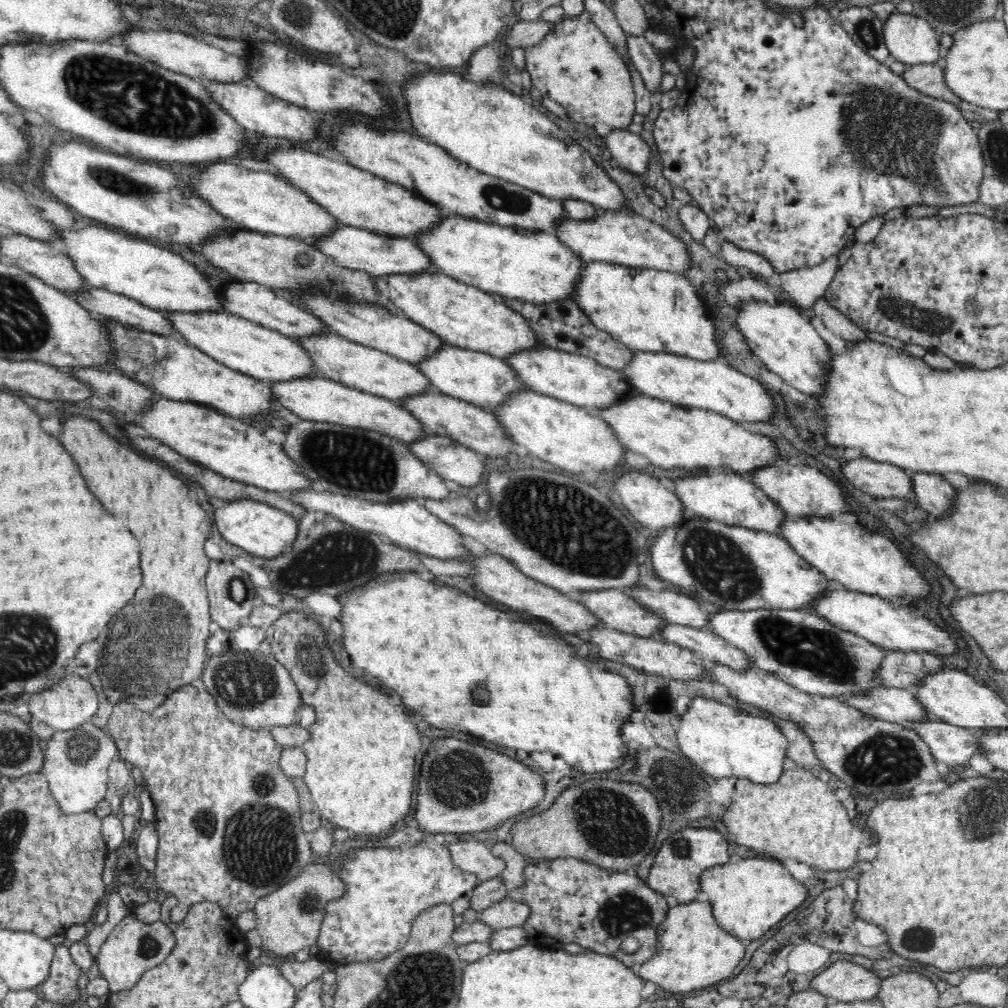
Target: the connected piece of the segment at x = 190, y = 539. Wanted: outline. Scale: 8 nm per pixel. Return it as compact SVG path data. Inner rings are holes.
M72 416L64 422L60 440L78 462L92 494L104 504L104 508L108 508L108 512L112 512L112 516L118 516L124 525L128 524L128 529L140 544L144 584L128 602L128 608L116 616L116 632L106 636L108 640L96 640L96 644L100 644L97 664L100 666L100 684L112 704L124 698L136 704L136 708L152 708L152 704L160 704L160 696L164 696L164 692L197 684L204 671L207 656L205 641L210 637L210 623L213 621L205 590L205 576L211 558L203 546L210 539L212 522L206 517L206 511L190 498L188 487L180 479L157 463L124 448L122 442L116 444L116 440L112 440L96 421L86 416Z

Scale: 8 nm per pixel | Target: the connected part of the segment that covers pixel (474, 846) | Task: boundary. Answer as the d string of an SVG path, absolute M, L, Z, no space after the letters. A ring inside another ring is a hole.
M455 838L450 840L452 842L446 842L444 845L450 851L454 864L460 870L476 875L480 882L498 877L504 870L504 860L492 854L487 842L472 842L470 838L466 841ZM454 840L458 840L458 842L454 842Z

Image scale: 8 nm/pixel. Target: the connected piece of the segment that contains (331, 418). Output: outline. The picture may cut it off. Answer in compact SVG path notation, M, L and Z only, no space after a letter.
M316 376L316 378L292 379L287 382L269 383L272 396L292 413L292 420L304 419L314 422L339 424L346 427L362 428L400 440L406 444L418 442L427 435L423 424L408 413L398 402L376 395L357 391L335 380Z

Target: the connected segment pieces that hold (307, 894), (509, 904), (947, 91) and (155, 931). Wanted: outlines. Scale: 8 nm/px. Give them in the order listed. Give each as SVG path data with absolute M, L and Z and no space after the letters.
M307 864L296 878L289 880L274 893L256 901L256 931L262 946L276 954L293 957L303 948L316 944L320 934L320 920L324 918L324 904L336 901L345 892L344 882L326 864Z
M510 898L497 901L490 908L478 914L478 919L485 922L493 931L512 926L522 927L529 917L530 907L523 901Z
M938 63L909 65L901 78L913 90L955 105L960 104L960 97L944 84L944 75Z
M134 914L126 916L108 934L106 942L101 944L100 952L95 956L96 974L109 982L111 993L128 991L136 986L147 970L166 960L166 956L172 952L173 945L172 929L162 921L148 924L134 919Z

